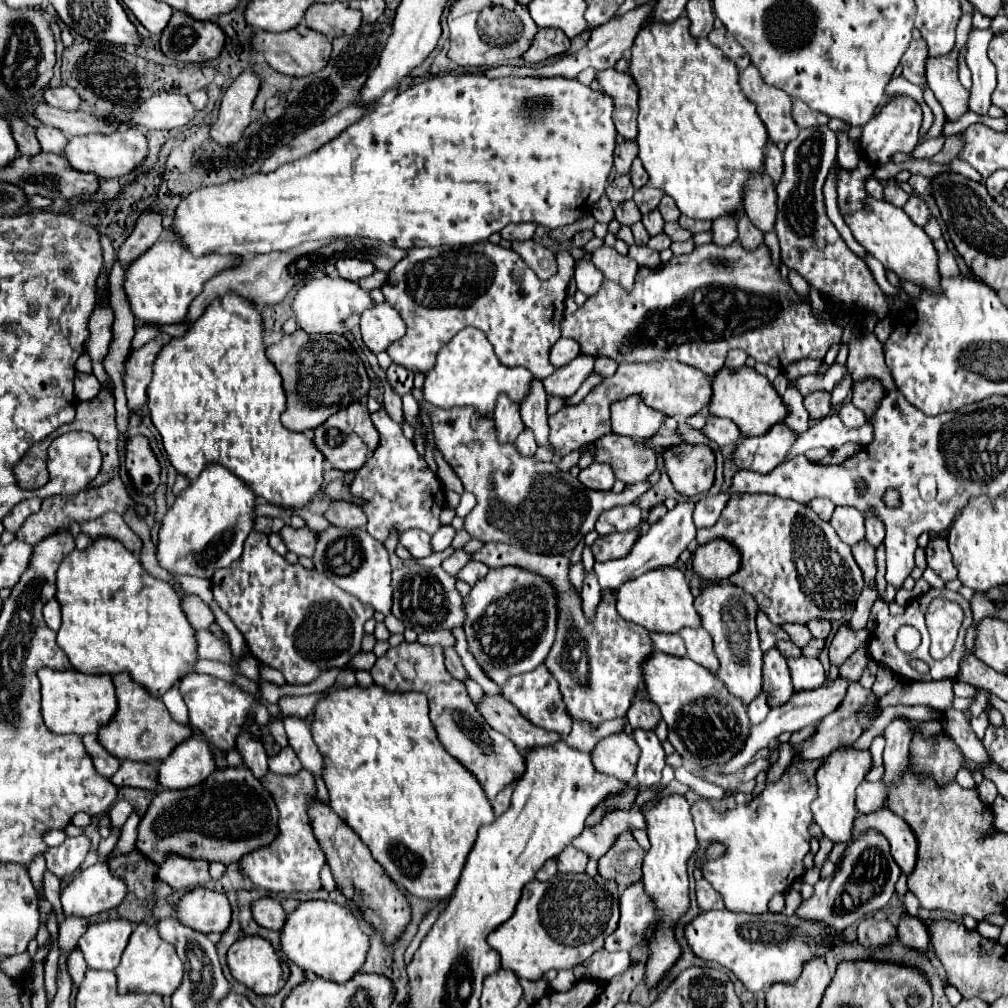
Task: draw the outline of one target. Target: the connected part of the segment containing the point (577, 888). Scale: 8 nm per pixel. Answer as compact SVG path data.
M556 874L548 882L532 880L524 886L522 898L512 914L504 924L500 924L494 932L488 934L488 944L500 954L502 968L512 970L518 978L526 980L540 980L544 972L550 968L554 970L572 970L574 966L588 960L594 952L602 950L604 938L610 936L618 926L618 886L602 876L588 876L588 874Z

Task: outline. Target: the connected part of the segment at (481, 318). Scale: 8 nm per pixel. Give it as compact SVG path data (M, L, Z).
M488 240L462 246L462 248L412 248L406 258L400 260L388 274L388 282L382 286L386 302L392 304L406 322L406 334L396 340L386 352L394 364L408 368L410 372L426 374L434 368L436 356L462 328L476 326L492 344L498 360L504 366L524 366L538 380L548 378L556 368L548 360L550 348L560 338L560 322L564 318L566 286L574 276L574 258L566 252L558 252L558 272L550 280L540 280L520 260L514 250L504 250Z

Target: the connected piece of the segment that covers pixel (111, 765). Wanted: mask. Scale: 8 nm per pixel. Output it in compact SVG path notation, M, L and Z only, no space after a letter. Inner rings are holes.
M82 736L82 744L84 744L84 748L88 748L88 754L92 756L92 762L94 762L94 768L98 774L110 778L120 768L120 760L114 758L112 754L108 754L100 746L96 736Z

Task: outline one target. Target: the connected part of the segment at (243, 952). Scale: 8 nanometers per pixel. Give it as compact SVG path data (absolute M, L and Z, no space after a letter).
M242 936L228 950L232 976L256 994L276 994L284 986L284 972L272 944L260 936Z

